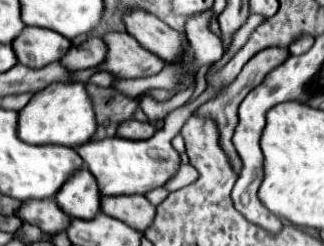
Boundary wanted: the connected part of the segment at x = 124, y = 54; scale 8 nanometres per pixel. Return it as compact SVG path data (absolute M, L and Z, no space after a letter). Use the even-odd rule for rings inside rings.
M107 32L101 36L101 40L107 46L105 60L97 68L73 72L76 82L87 84L89 78L99 70L111 72L117 78L143 78L163 70L163 60L145 50L125 32Z

